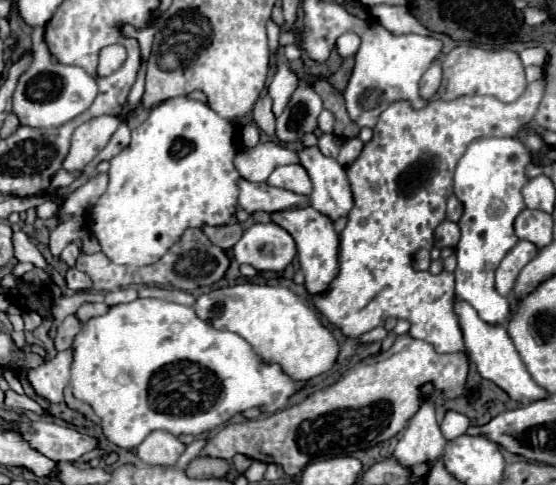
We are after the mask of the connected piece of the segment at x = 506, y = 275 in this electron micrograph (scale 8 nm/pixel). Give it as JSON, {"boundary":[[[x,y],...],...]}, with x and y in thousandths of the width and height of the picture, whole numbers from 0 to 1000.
{"boundary":[[[933,495],[912,520],[912,528],[901,536],[890,561],[890,594],[901,610],[919,610],[933,561],[962,532],[962,524],[966,524],[966,507],[948,495]]]}

